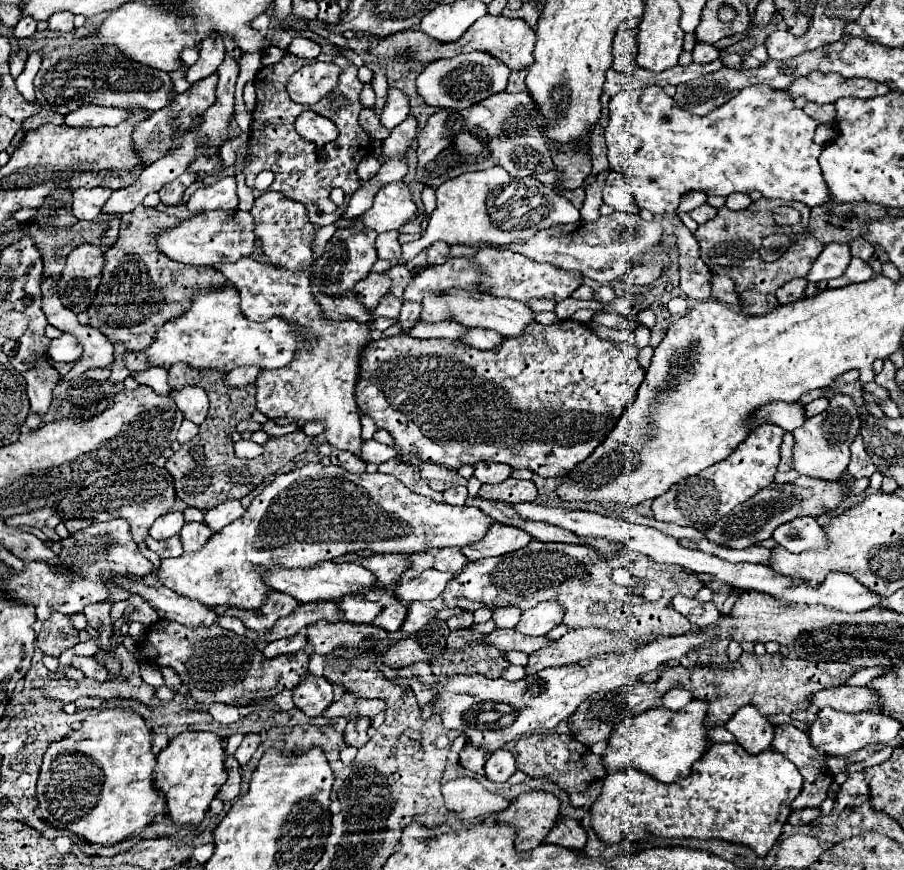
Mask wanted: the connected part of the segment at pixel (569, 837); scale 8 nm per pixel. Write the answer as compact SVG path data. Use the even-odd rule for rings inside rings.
M560 820L550 834L544 838L544 842L560 844L570 850L582 850L586 844L586 832L578 820Z

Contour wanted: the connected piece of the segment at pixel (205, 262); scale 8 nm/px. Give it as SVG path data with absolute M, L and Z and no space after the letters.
M212 210L204 214L194 214L190 218L180 220L178 226L162 228L154 242L162 254L166 254L170 260L194 264L194 266L214 266L220 262L236 262L242 256L250 256L256 238L254 238L254 218L250 212L242 210Z

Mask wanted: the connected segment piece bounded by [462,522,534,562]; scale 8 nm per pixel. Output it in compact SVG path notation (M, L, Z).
M494 522L490 526L490 530L486 532L486 536L470 546L466 546L462 550L462 554L474 562L474 560L480 560L480 558L486 558L486 556L502 556L502 554L508 554L508 552L514 552L514 550L520 550L524 546L528 546L534 538L516 528L516 526L506 526L506 524L500 524L500 522Z

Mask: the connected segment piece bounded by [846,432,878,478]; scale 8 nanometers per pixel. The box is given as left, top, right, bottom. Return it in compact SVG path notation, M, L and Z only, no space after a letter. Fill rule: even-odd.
M858 432L856 440L852 442L852 460L850 466L846 468L850 476L854 478L864 478L864 476L872 476L874 472L878 472L878 468L874 466L874 462L870 460L870 456L866 454L864 442L862 442L862 434Z

